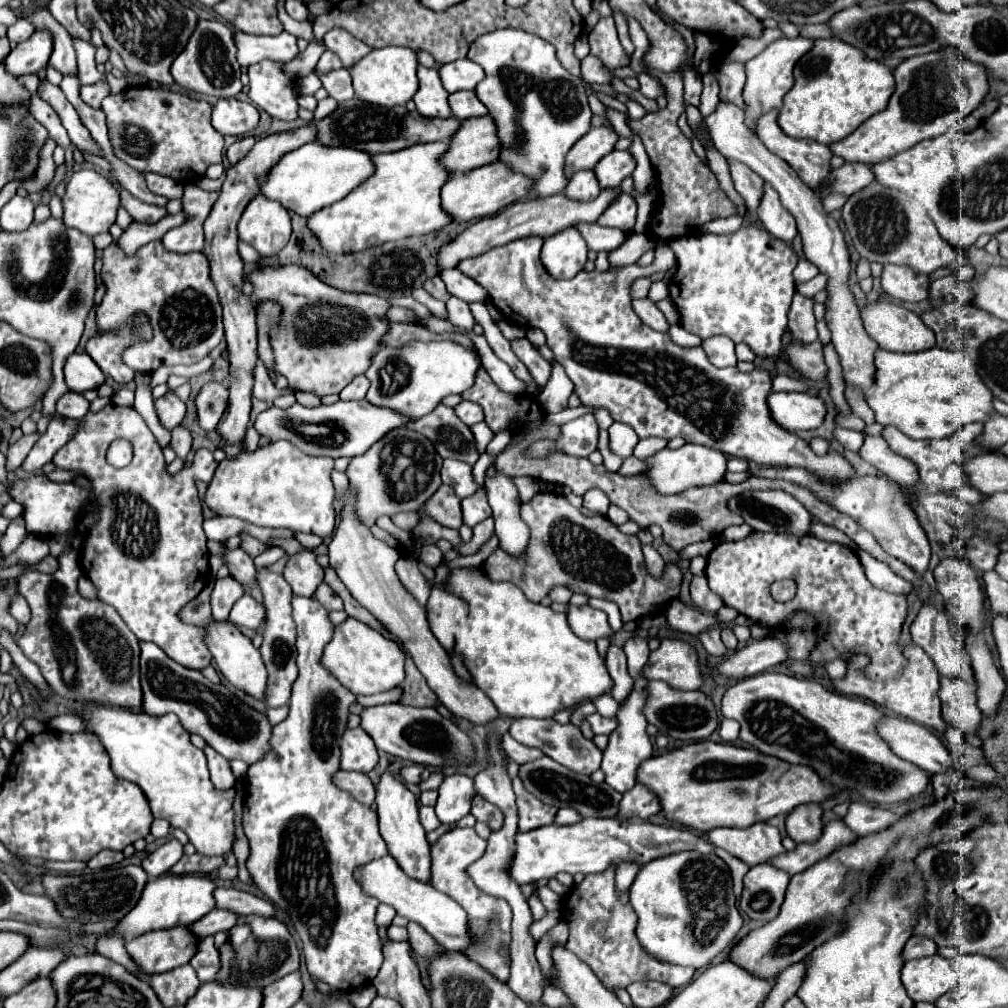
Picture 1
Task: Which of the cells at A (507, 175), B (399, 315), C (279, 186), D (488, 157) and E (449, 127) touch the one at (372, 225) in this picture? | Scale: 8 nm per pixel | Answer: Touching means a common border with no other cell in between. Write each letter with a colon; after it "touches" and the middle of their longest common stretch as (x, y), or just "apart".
A: touches (441, 201)
B: apart
C: touches (348, 192)
D: touches (444, 156)
E: touches (409, 147)

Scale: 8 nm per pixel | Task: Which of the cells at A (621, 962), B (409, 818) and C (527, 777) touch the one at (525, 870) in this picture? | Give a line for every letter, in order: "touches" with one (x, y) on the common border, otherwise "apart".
A: touches (601, 873)
B: apart
C: touches (599, 818)

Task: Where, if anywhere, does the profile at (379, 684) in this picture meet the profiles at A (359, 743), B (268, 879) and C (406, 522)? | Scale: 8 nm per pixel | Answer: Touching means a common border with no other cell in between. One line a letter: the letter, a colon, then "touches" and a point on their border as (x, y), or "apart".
A: apart
B: touches (330, 671)
C: apart

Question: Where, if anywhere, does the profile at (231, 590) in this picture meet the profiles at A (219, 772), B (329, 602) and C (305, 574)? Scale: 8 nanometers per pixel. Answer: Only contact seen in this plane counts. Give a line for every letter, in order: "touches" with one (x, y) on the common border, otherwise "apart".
A: apart
B: apart
C: apart

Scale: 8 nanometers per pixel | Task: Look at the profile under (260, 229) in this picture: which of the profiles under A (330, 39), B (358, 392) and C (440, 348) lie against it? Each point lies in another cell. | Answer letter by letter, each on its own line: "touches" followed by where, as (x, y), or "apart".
A: apart
B: apart
C: apart

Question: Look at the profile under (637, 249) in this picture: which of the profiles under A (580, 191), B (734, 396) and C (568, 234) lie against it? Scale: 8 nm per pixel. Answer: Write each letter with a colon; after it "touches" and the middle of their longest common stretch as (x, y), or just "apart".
A: apart
B: touches (623, 265)
C: apart

